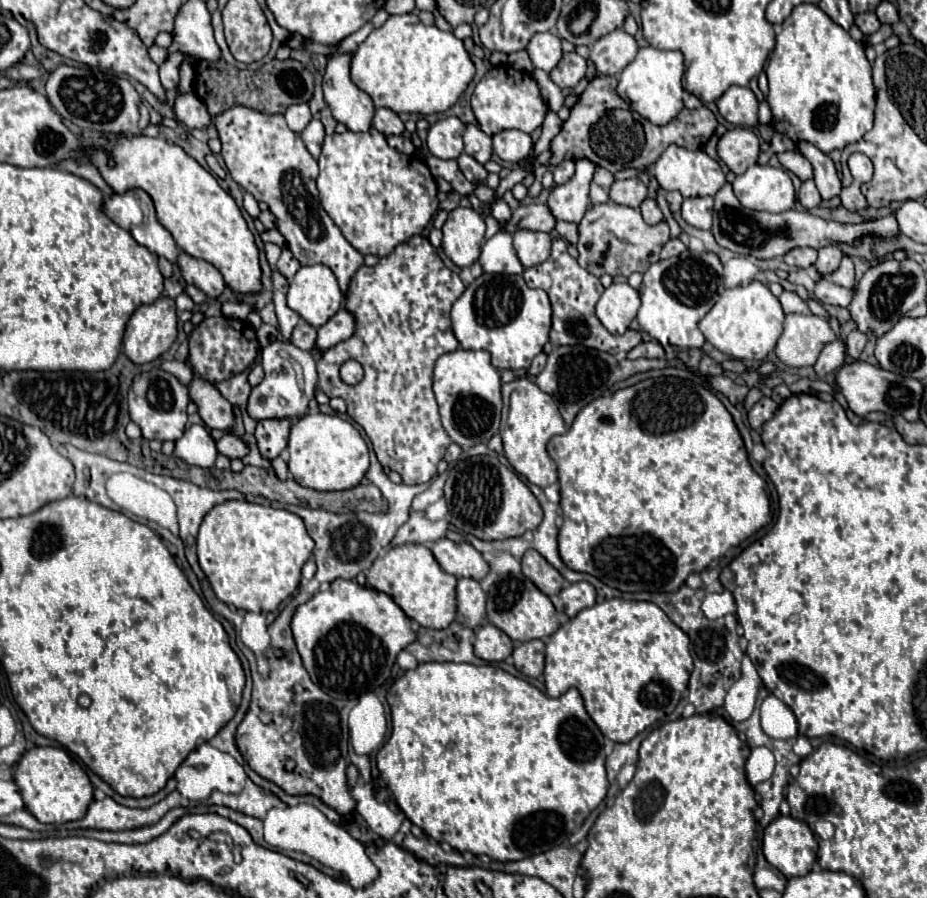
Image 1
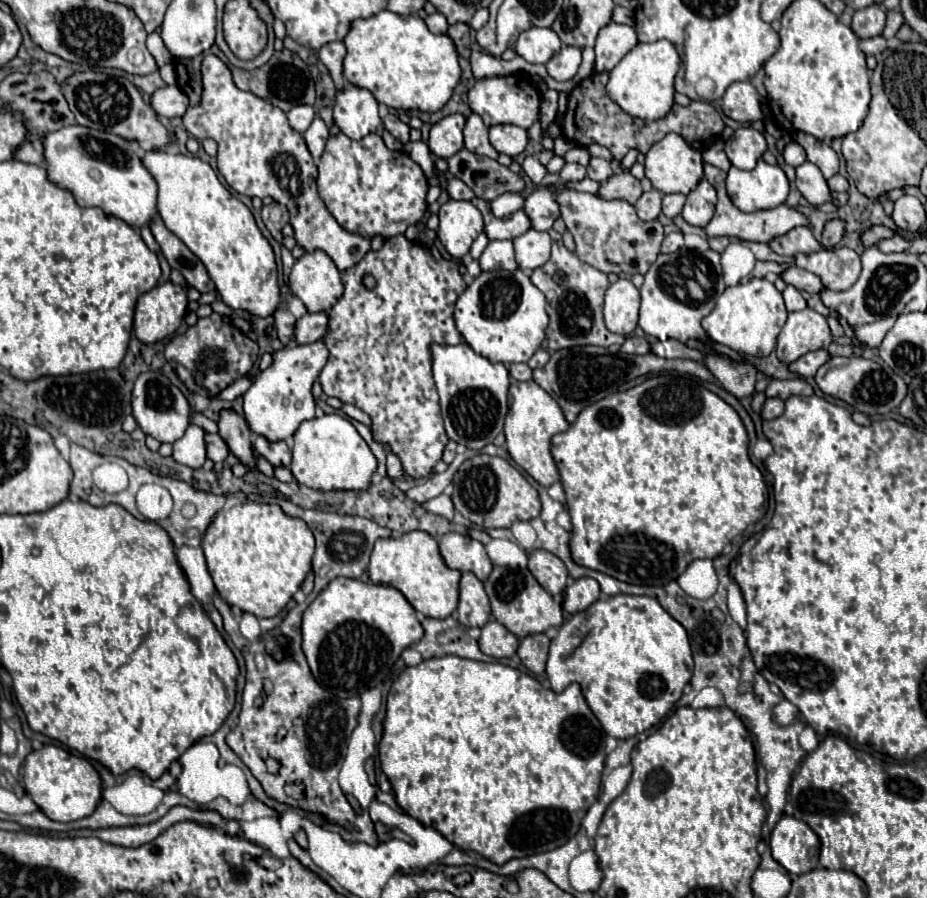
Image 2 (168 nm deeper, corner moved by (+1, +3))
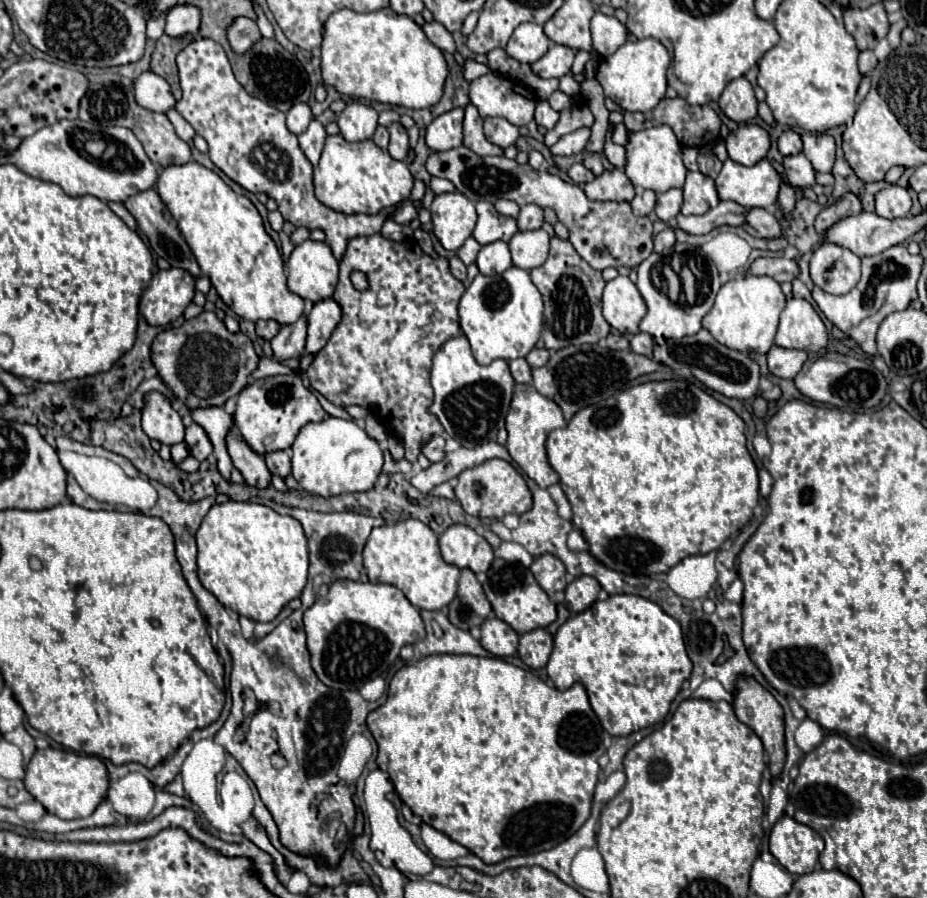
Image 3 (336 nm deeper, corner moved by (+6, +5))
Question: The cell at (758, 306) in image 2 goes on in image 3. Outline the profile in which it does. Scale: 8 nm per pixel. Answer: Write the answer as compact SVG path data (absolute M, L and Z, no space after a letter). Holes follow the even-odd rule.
M739 276L721 286L715 306L703 318L703 328L719 340L719 344L727 348L735 348L739 352L761 352L765 354L773 346L773 338L777 332L779 314L785 308L785 296L781 286L769 276Z

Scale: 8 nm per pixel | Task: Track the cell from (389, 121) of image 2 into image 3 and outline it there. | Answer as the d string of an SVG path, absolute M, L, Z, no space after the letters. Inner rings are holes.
M395 122L389 126L389 134L391 134L391 140L389 140L389 154L393 160L405 160L407 158L407 152L409 152L409 140L407 140L407 130Z

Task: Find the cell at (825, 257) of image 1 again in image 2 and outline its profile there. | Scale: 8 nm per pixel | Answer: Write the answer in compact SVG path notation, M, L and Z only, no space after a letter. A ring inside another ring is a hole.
M832 220L832 222L828 222L826 228L824 228L824 234L822 234L820 244L822 244L822 248L832 250L832 248L836 248L836 244L842 240L842 236L844 236L844 222Z

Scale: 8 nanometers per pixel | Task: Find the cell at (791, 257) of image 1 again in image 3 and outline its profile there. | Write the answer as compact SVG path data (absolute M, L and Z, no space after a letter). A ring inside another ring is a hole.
M749 208L743 228L755 238L771 238L779 236L781 232L781 224L773 216L773 212L765 208Z

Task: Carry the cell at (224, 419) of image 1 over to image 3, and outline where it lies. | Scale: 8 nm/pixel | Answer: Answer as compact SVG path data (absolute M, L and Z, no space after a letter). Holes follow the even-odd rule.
M235 434L227 436L227 450L233 458L235 468L243 474L245 482L249 486L255 488L267 488L271 484L271 472L265 466L265 460L251 452L251 448L247 448L247 444L243 444L243 440L237 440Z

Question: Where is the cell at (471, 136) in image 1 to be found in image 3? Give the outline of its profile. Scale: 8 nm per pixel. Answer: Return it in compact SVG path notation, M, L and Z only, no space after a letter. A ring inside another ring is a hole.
M469 104L465 108L465 120L463 120L463 134L465 140L463 144L467 148L471 148L475 154L479 156L501 156L503 150L495 144L491 144L485 134L483 134L483 118L479 116L477 108L473 104Z

